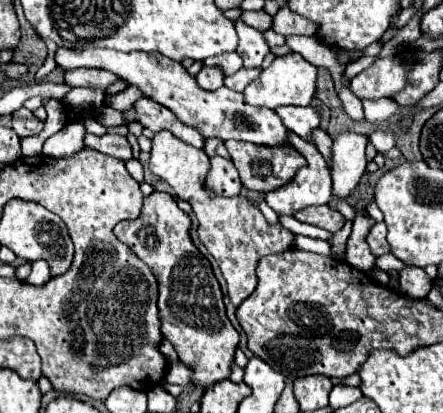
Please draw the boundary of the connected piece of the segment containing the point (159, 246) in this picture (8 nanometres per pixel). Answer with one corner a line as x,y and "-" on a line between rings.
153,191
143,199
141,215
131,221
121,221
115,227
115,235
119,241
129,245
129,249
149,265
149,269
153,269
159,283
161,331
179,353
179,359
195,371
193,385
205,389
229,377
239,333
225,315
219,281
215,279
209,261
191,241
189,229
191,217
179,209
175,197

